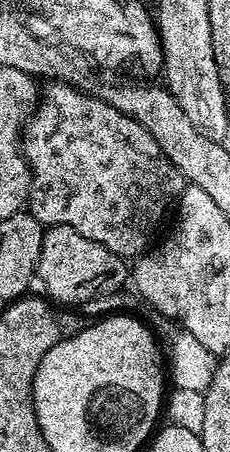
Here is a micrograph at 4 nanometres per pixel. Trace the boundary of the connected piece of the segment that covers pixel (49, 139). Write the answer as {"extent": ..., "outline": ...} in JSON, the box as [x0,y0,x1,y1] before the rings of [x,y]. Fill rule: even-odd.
{"extent":[21,82,187,260],"outline":[[[50,82],[22,130],[21,151],[33,175],[27,210],[43,225],[67,225],[75,233],[83,233],[83,237],[91,237],[91,241],[111,249],[120,259],[136,260],[154,242],[157,226],[180,200],[187,186],[185,178],[139,121],[127,117],[127,113],[119,113],[119,109],[107,105],[96,94],[76,91],[71,84]]]}

